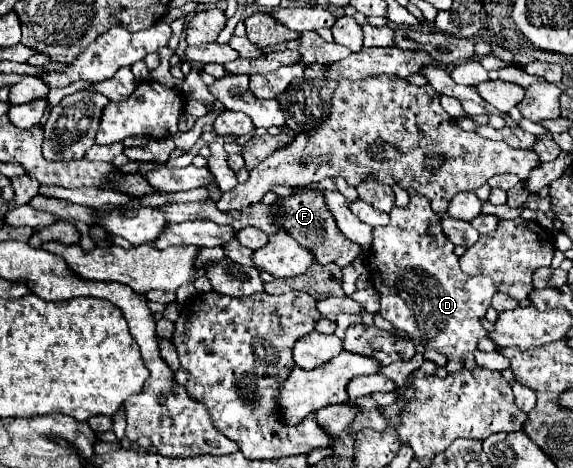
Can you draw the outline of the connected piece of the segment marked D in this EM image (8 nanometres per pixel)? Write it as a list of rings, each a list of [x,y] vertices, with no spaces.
[[[409,189],[409,203],[405,207],[393,207],[389,211],[389,225],[375,227],[373,229],[373,243],[371,243],[371,257],[369,257],[369,271],[373,277],[375,289],[381,293],[381,309],[379,315],[389,321],[401,335],[411,337],[415,341],[421,341],[439,353],[449,355],[451,353],[475,353],[481,339],[487,337],[487,331],[483,327],[485,311],[491,307],[491,299],[497,293],[493,281],[489,277],[471,277],[465,275],[459,267],[459,257],[453,253],[455,245],[449,241],[449,237],[443,233],[441,227],[441,215],[433,213],[431,201],[417,193],[415,189]]]

